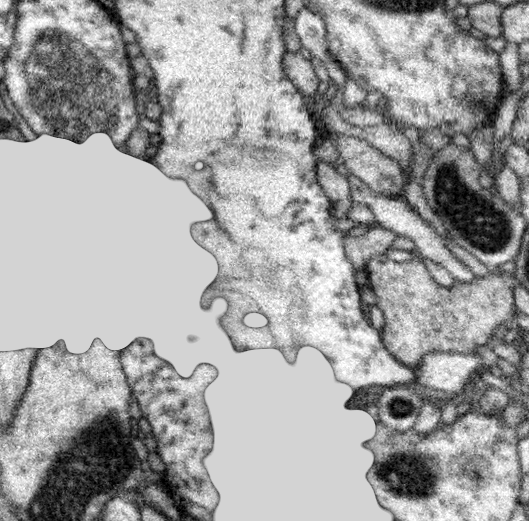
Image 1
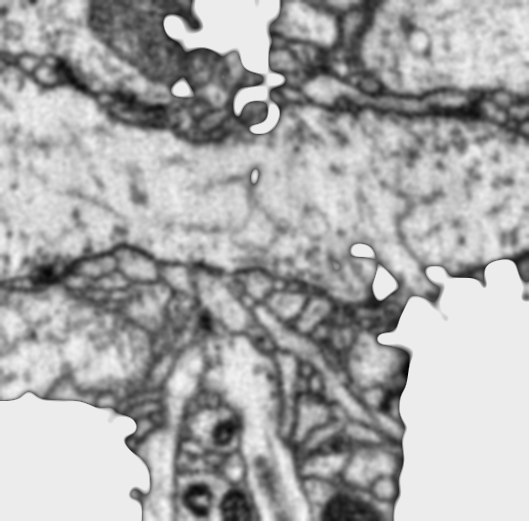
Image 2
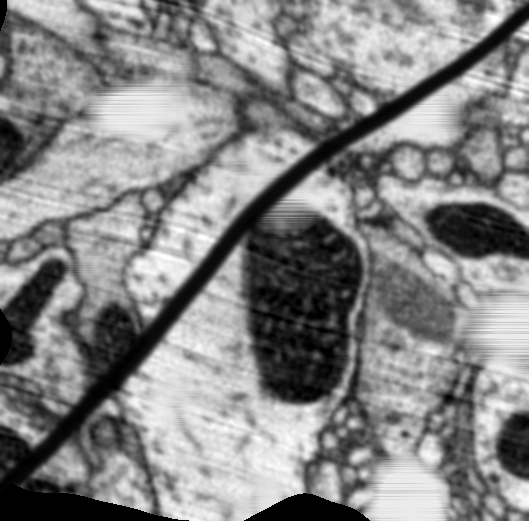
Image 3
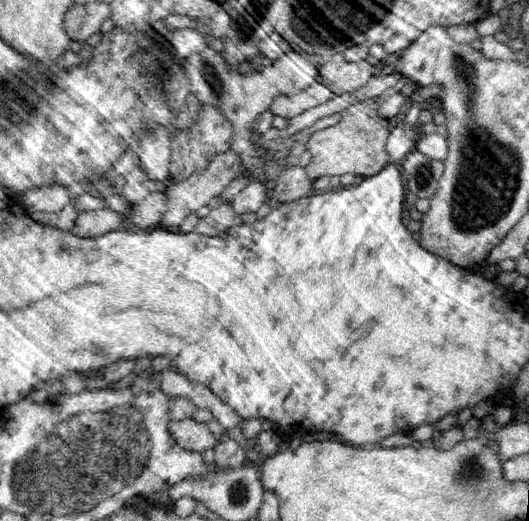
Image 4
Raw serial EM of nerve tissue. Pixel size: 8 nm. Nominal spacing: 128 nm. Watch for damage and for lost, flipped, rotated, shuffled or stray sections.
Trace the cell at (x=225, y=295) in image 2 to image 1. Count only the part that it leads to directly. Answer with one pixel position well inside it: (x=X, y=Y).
(x=381, y=175)

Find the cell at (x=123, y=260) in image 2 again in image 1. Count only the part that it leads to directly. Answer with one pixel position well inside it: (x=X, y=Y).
(x=301, y=71)

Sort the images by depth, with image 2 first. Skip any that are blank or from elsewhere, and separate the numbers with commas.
2, 4, 1, 3

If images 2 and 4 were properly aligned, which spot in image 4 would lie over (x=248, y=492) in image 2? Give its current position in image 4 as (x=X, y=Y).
(x=230, y=10)

